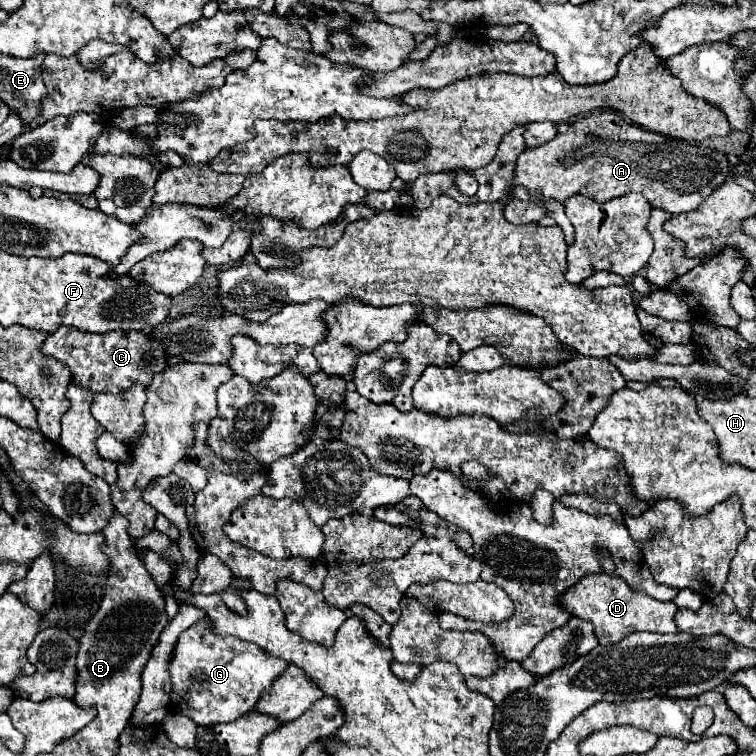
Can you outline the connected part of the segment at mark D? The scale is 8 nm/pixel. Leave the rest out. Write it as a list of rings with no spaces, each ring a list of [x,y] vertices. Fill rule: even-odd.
[[[589,573],[589,577],[581,577],[565,597],[561,597],[561,605],[573,613],[573,617],[581,617],[593,623],[593,631],[597,633],[599,645],[619,643],[623,637],[635,631],[651,631],[651,633],[677,633],[677,625],[673,615],[677,611],[673,601],[657,601],[647,593],[639,593],[629,589],[621,577],[609,577],[599,573]]]

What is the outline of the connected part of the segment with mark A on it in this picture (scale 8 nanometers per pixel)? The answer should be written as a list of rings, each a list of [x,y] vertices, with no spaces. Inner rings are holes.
[[[599,111],[597,115],[587,115],[577,119],[575,123],[569,123],[569,129],[565,133],[557,133],[555,139],[541,147],[525,149],[521,157],[517,159],[515,165],[515,175],[513,181],[507,189],[505,205],[503,205],[503,215],[509,223],[513,225],[525,225],[537,221],[537,217],[547,215],[545,203],[555,199],[559,203],[565,203],[573,195],[587,195],[595,201],[611,201],[615,197],[621,197],[625,193],[643,193],[645,199],[651,203],[653,209],[663,209],[671,215],[679,215],[685,211],[695,209],[705,197],[709,197],[727,177],[729,171],[729,161],[725,155],[717,153],[711,147],[705,147],[701,141],[689,143],[689,141],[677,141],[673,137],[665,137],[647,129],[641,129],[621,117],[617,111]],[[521,185],[529,191],[531,199],[529,201],[517,201],[513,197],[513,189]]]

